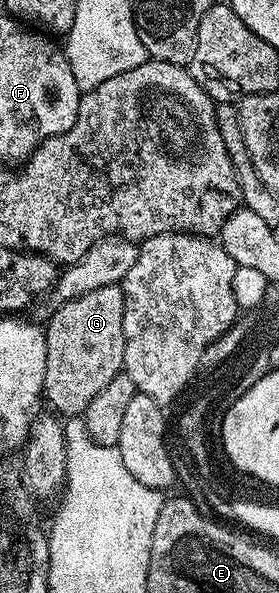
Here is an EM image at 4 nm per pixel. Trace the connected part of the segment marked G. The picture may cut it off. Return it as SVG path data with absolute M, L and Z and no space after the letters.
M121 284L100 286L100 290L88 290L88 294L80 294L68 302L58 304L51 314L50 321L44 324L44 366L45 403L51 404L53 411L62 418L78 418L100 390L123 371L124 362L124 294Z

